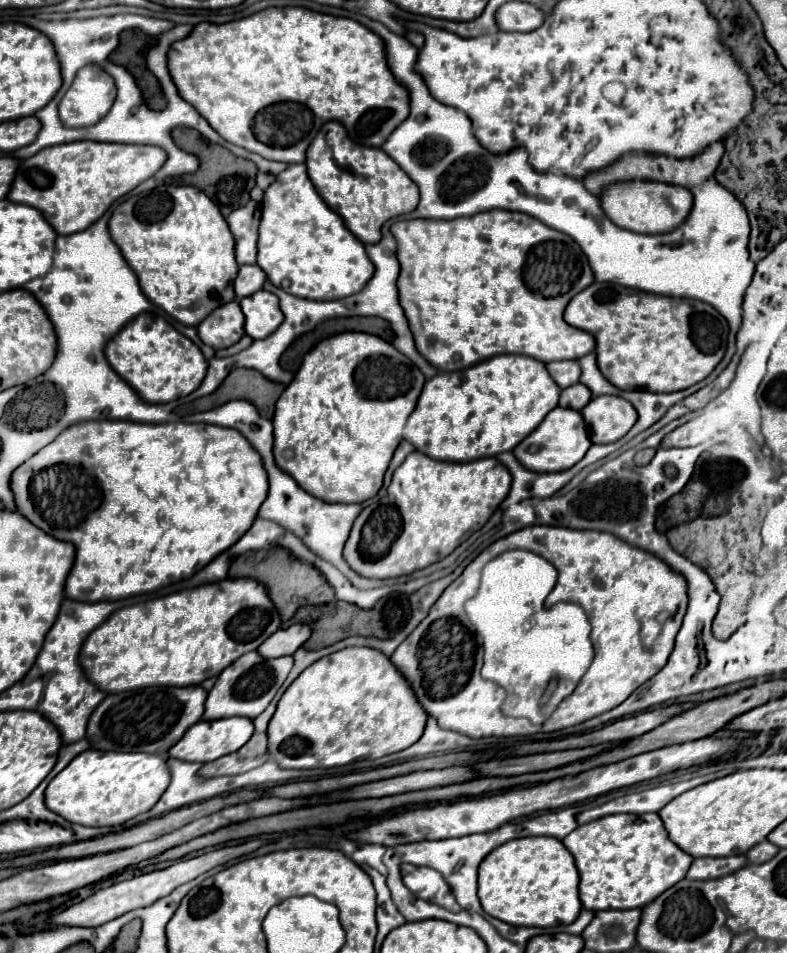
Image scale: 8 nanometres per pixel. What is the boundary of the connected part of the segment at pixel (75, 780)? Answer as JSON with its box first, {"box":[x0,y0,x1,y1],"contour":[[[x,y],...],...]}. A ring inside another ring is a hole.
{"box":[45,750,169,826],"contour":[[[85,750],[77,754],[47,786],[45,804],[67,822],[81,826],[119,826],[145,814],[161,792],[169,786],[165,758],[144,752],[101,752]]]}

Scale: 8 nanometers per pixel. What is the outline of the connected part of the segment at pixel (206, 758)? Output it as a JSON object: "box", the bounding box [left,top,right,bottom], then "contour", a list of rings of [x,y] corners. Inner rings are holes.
{"box":[167,716,253,764],"contour":[[[231,716],[231,718],[221,718],[221,720],[201,720],[197,724],[193,724],[193,728],[189,728],[185,732],[185,736],[173,744],[173,748],[169,748],[167,756],[169,758],[177,758],[183,762],[199,762],[199,764],[207,764],[213,762],[225,754],[231,754],[235,750],[239,750],[253,734],[253,722],[249,718],[241,718],[241,716]]]}

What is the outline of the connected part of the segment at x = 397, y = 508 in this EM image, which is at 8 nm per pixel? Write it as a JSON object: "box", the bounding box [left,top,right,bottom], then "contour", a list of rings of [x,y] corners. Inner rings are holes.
{"box":[343,452,511,578],"contour":[[[411,452],[405,462],[393,472],[387,496],[381,504],[371,504],[361,510],[353,522],[351,534],[343,548],[345,562],[363,578],[397,578],[421,570],[443,556],[449,556],[461,542],[465,542],[473,532],[483,528],[491,514],[499,508],[511,488],[511,478],[507,468],[495,458],[455,464],[455,462],[435,462],[421,452]]]}

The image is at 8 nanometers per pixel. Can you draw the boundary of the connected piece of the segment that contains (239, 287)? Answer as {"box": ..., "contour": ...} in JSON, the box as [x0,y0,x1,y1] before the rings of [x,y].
{"box":[233,264,265,300],"contour":[[[253,264],[253,266],[241,266],[239,274],[235,278],[235,284],[233,284],[237,298],[241,300],[241,298],[251,296],[253,292],[261,290],[263,282],[265,282],[265,272],[257,264]]]}

